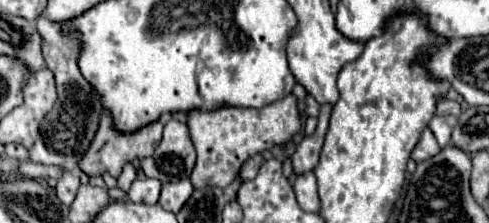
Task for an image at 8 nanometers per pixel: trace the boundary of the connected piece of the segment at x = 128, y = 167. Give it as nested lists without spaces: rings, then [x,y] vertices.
[[[132,163],[126,164],[122,173],[117,178],[117,186],[125,192],[130,189],[133,181],[137,179],[137,171],[134,168]]]

